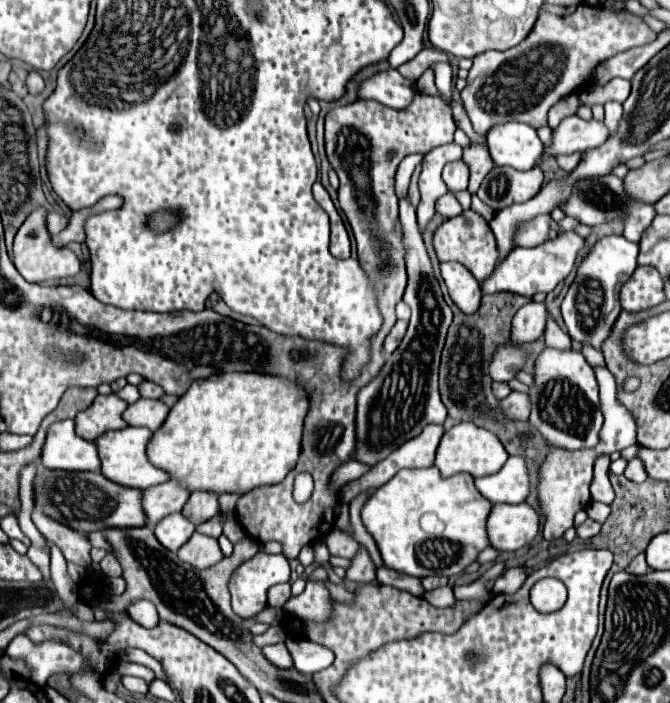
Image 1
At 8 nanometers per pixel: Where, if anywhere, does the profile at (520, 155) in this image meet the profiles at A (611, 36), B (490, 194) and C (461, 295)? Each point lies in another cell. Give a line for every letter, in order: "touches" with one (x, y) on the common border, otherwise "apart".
A: touches (510, 121)
B: touches (514, 167)
C: apart

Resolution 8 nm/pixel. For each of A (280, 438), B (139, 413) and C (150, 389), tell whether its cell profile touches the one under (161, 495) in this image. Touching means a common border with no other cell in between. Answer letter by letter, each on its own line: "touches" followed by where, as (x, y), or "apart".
A: touches (180, 484)
B: apart
C: apart

